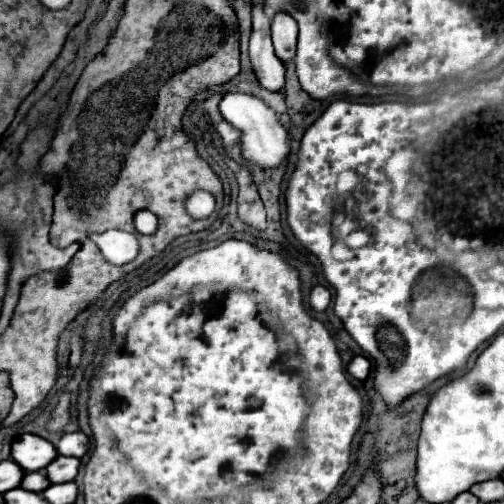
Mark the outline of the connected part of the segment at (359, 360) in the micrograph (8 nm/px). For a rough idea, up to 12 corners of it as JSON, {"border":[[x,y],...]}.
{"border":[[364,356],[352,358],[348,374],[366,380],[370,362]]}

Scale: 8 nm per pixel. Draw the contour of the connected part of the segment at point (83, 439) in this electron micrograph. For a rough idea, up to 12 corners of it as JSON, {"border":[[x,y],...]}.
{"border":[[84,432],[64,434],[56,446],[64,456],[82,458],[90,448]]}

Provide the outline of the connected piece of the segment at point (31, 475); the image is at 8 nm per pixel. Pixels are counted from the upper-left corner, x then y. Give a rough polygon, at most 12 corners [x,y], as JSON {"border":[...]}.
{"border":[[26,472],[20,488],[42,492],[50,486],[44,472]]}

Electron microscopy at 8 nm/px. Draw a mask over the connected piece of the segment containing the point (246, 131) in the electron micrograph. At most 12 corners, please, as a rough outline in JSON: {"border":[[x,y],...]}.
{"border":[[226,94],[220,112],[242,130],[242,156],[262,168],[290,152],[260,98]]}

